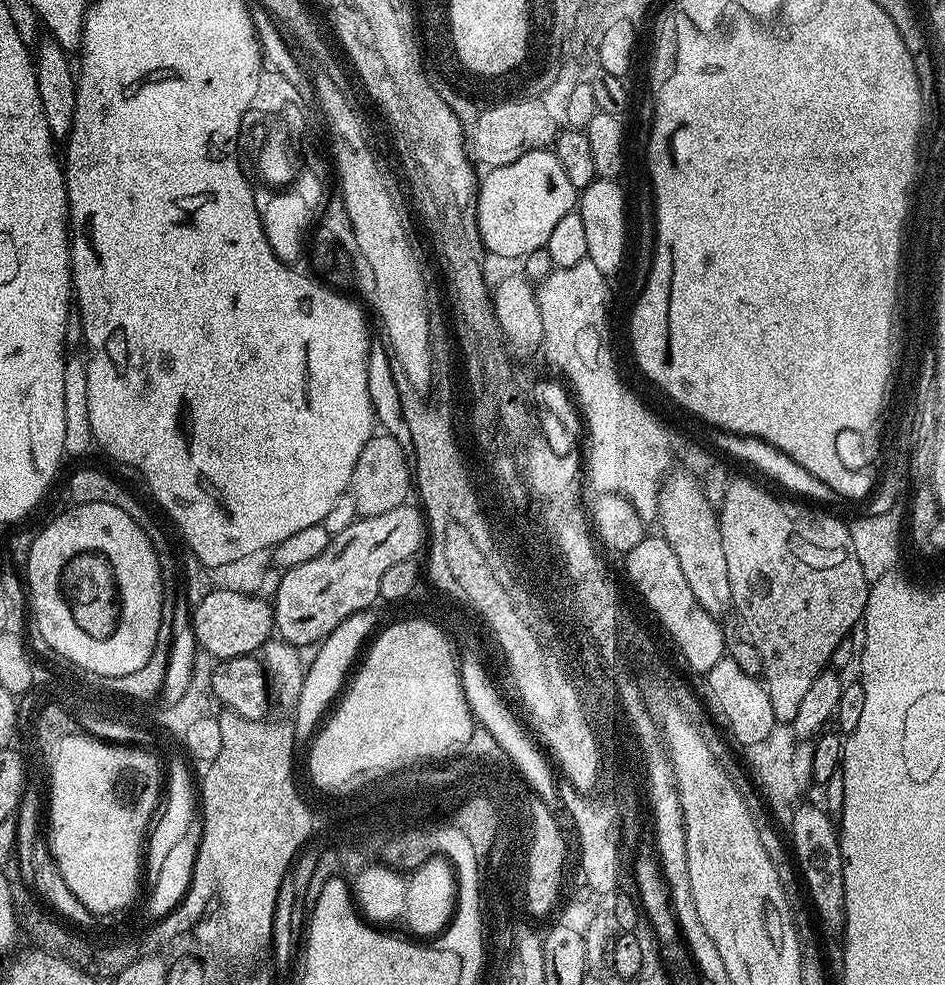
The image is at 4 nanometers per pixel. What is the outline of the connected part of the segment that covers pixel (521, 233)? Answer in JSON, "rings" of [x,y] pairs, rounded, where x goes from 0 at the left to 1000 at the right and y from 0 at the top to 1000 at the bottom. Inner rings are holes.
{"rings":[[[572,152],[552,156],[535,169],[527,169],[517,177],[514,185],[507,189],[504,200],[505,228],[508,231],[512,251],[517,257],[530,260],[533,264],[550,264],[553,260],[563,260],[567,255],[579,253],[582,237],[590,229],[594,221],[606,214],[612,207],[612,192],[603,189],[603,181],[595,174],[595,164],[590,164],[587,153]]]}

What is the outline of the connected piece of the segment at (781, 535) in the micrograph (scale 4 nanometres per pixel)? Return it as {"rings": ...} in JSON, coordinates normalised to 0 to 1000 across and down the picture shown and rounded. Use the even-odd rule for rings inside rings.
{"rings":[[[775,485],[771,489],[768,504],[760,515],[761,533],[765,561],[768,562],[769,582],[771,584],[772,599],[775,600],[775,613],[778,620],[781,619],[782,628],[789,631],[789,640],[794,640],[794,648],[798,648],[798,656],[802,656],[802,664],[806,664],[808,673],[808,684],[806,693],[808,699],[815,705],[815,717],[819,717],[819,725],[822,732],[837,733],[840,725],[844,725],[844,717],[849,714],[850,707],[857,702],[857,695],[861,688],[870,684],[879,675],[883,660],[887,660],[887,652],[898,649],[903,645],[902,637],[909,635],[914,628],[916,611],[919,610],[919,599],[921,590],[913,582],[908,565],[904,562],[904,555],[901,554],[901,544],[897,541],[898,533],[891,530],[885,524],[875,524],[875,519],[858,520],[850,511],[838,512],[833,516],[825,512],[821,504],[816,504],[808,495],[803,495],[796,487],[780,487]]]}

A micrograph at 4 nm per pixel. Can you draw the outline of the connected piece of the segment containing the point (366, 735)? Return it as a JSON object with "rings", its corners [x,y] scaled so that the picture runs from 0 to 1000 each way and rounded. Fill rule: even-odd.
{"rings":[[[453,627],[423,629],[400,646],[393,651],[394,659],[381,683],[371,687],[366,702],[359,708],[356,724],[346,728],[347,739],[338,740],[339,755],[330,759],[331,797],[362,794],[366,786],[376,786],[380,780],[404,778],[418,786],[454,774],[470,774],[486,769],[499,748],[502,728],[487,694],[484,663],[469,639]]]}

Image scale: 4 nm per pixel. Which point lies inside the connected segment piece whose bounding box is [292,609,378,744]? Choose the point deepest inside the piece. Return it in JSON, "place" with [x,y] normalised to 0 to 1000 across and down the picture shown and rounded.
{"place":[342,690]}

